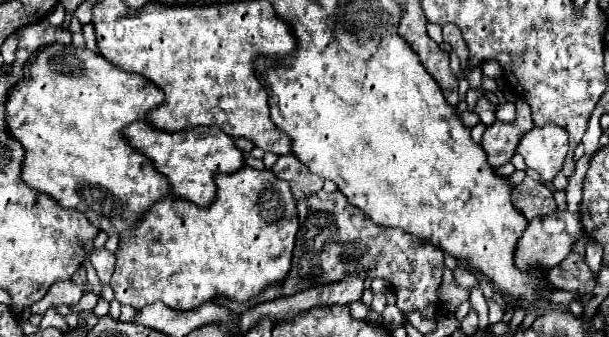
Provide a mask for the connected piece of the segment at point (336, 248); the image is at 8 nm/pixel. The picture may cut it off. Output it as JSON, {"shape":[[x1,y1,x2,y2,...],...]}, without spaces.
{"shape":[[319,191,297,203,299,209,299,231,291,259,291,271,279,287,267,287,259,303,295,295,309,287,321,287,335,281,341,281,349,275,365,275,367,279,383,277,389,281,391,289,397,295,397,307,401,311,421,311,425,317,435,317,439,301,439,285,443,275,443,251,403,229,377,227,371,219,359,211,349,199,341,193]]}

